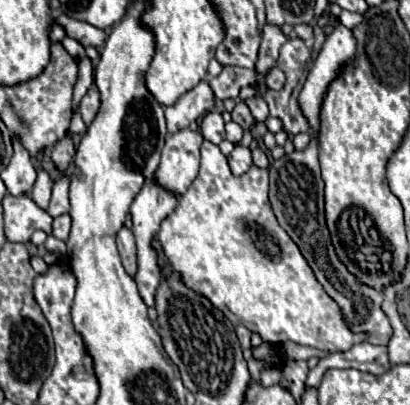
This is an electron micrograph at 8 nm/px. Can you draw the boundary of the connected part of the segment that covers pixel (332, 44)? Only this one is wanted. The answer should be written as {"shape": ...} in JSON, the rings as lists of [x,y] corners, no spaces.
{"shape":[[[334,29],[314,61],[314,67],[308,75],[308,81],[300,93],[300,107],[314,133],[318,133],[318,113],[320,103],[330,81],[340,73],[340,69],[352,61],[356,53],[356,41],[350,29]]]}

